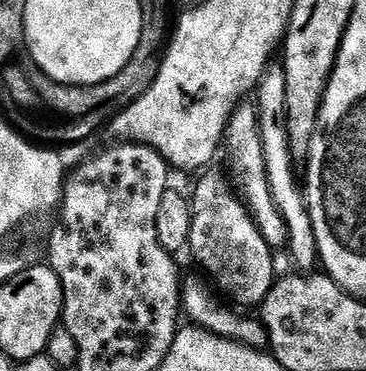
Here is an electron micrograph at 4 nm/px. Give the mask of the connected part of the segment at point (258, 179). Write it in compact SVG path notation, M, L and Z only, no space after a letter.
M239 105L234 113L230 115L224 135L225 149L234 150L230 154L230 172L234 176L235 182L233 182L233 185L236 187L242 201L250 209L250 213L253 214L254 223L260 228L264 240L271 248L282 248L290 240L288 228L284 224L284 216L276 208L272 188L268 188L264 152L262 151L262 134L258 131L258 111L253 105L246 105Z

